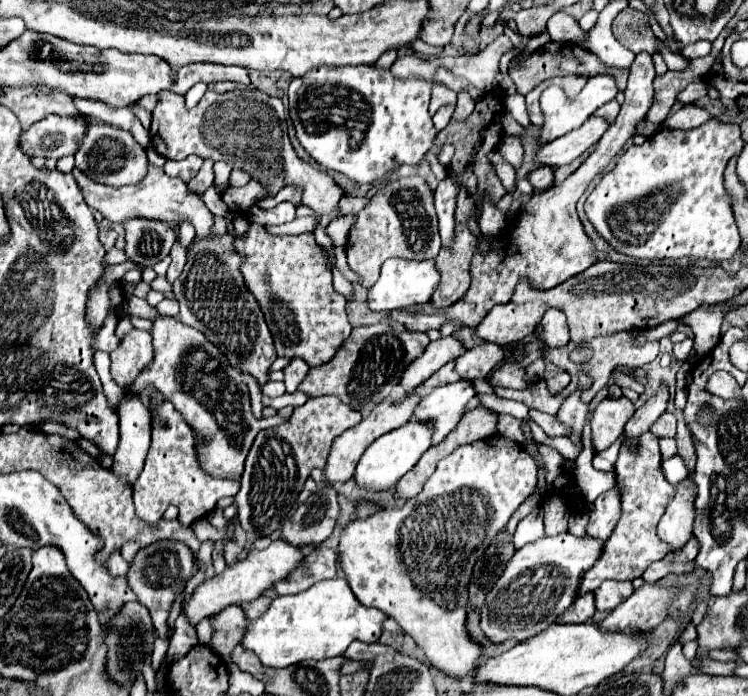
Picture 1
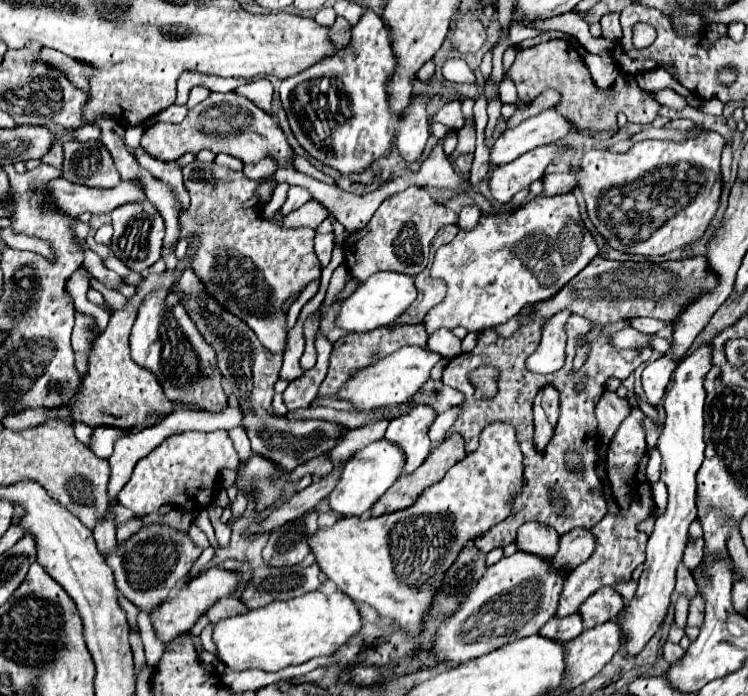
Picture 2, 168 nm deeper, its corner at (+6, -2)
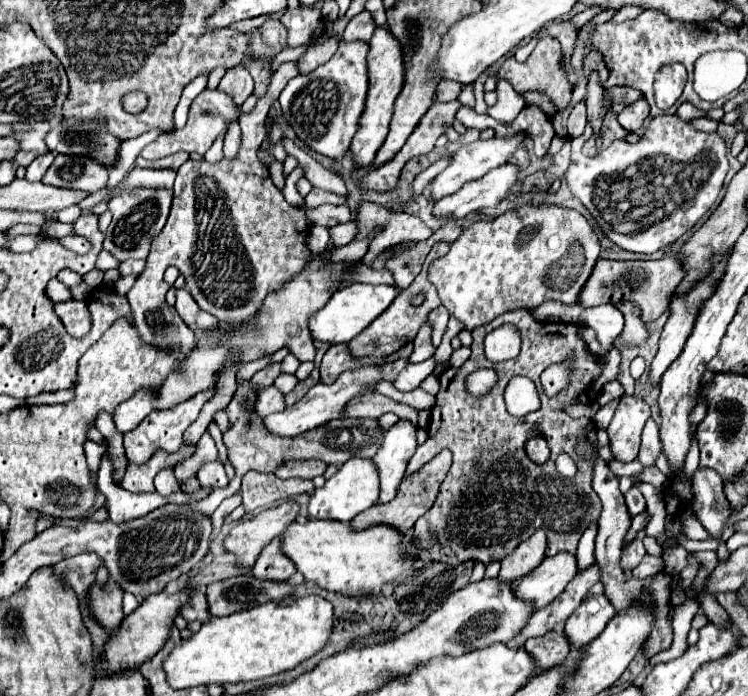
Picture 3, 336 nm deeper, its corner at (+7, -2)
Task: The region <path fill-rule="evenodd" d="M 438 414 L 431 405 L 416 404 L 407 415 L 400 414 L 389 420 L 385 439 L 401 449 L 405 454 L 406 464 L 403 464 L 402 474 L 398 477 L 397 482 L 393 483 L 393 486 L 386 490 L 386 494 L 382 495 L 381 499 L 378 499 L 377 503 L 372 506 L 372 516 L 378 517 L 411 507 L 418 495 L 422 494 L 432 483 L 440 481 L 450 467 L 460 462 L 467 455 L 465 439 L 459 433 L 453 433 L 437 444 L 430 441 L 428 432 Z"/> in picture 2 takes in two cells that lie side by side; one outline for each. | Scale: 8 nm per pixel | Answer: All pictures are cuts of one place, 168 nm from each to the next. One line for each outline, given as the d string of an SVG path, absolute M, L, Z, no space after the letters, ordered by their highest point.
M416 404L407 415L400 414L389 420L385 439L405 454L406 464L403 464L402 474L418 469L430 454L434 443L430 441L428 432L438 414L431 405Z
M453 433L448 438L444 438L443 441L434 444L433 449L430 450L430 454L418 469L409 474L400 474L397 482L393 483L393 486L389 487L389 490L386 490L386 494L382 495L377 503L374 503L371 509L372 516L378 517L379 515L411 507L418 495L422 494L432 483L440 481L446 474L446 471L449 471L450 467L460 462L465 455L467 455L465 451L465 439L459 433Z

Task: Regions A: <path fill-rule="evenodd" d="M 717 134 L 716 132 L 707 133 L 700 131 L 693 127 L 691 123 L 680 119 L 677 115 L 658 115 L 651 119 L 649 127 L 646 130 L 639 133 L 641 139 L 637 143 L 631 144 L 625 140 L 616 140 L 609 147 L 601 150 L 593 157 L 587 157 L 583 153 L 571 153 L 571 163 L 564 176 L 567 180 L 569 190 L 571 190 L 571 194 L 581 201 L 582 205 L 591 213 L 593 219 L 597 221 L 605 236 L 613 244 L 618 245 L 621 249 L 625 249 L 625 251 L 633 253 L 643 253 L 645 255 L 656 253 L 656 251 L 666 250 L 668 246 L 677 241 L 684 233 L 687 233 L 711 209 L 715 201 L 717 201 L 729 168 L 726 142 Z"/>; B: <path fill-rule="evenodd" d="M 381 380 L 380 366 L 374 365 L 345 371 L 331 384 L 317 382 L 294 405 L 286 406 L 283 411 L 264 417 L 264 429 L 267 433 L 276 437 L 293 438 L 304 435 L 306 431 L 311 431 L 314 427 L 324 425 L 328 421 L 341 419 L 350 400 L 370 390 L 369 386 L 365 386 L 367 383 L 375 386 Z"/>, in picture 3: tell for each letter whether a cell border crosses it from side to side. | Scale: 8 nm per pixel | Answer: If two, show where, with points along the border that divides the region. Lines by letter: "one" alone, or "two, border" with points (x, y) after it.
A: one
B: one

